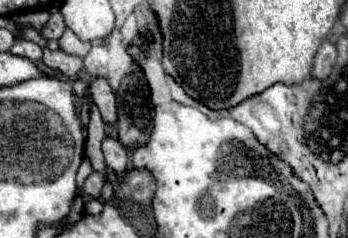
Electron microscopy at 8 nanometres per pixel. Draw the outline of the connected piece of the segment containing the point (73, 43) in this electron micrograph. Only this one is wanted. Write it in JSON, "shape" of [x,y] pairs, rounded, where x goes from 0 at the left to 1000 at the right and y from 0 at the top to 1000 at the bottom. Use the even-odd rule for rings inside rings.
{"shape":[[[187,122],[181,155],[170,164],[170,197],[175,197],[175,214],[187,214],[187,223],[198,223],[198,231],[244,239],[244,231],[256,223],[256,206],[261,206],[261,181],[233,172],[233,164],[227,164],[227,155],[221,155],[210,130]]]}

